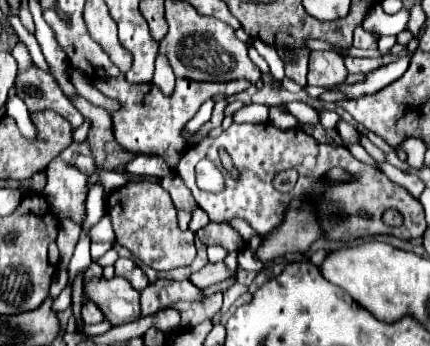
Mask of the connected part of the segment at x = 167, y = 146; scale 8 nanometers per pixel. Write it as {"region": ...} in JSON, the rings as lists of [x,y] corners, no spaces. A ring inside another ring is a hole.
{"region":[[[178,77],[176,87],[172,95],[164,95],[154,83],[128,83],[126,79],[96,79],[94,87],[102,91],[106,97],[118,99],[122,103],[122,109],[114,113],[114,131],[116,139],[122,147],[136,151],[136,153],[156,153],[164,157],[168,167],[174,171],[180,157],[184,155],[188,143],[182,137],[182,131],[186,123],[196,115],[200,105],[214,95],[234,95],[250,87],[250,83],[245,79],[228,81],[228,83],[200,83],[192,79]]]}

